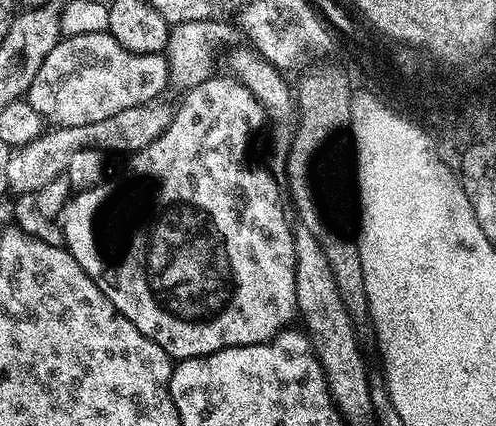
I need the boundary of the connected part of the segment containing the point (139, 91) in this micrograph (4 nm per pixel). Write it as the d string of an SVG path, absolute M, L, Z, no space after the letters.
M107 31L77 32L73 36L62 36L57 46L43 59L39 75L35 75L27 94L28 103L50 126L67 128L82 126L110 118L127 108L148 105L158 100L164 89L170 88L168 63L159 53L132 53L124 49Z

